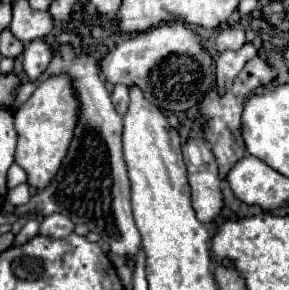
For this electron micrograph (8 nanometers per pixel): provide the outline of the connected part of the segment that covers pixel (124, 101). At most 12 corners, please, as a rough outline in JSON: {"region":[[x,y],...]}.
{"region":[[114,86],[112,104],[118,114],[128,108],[128,88]]}

